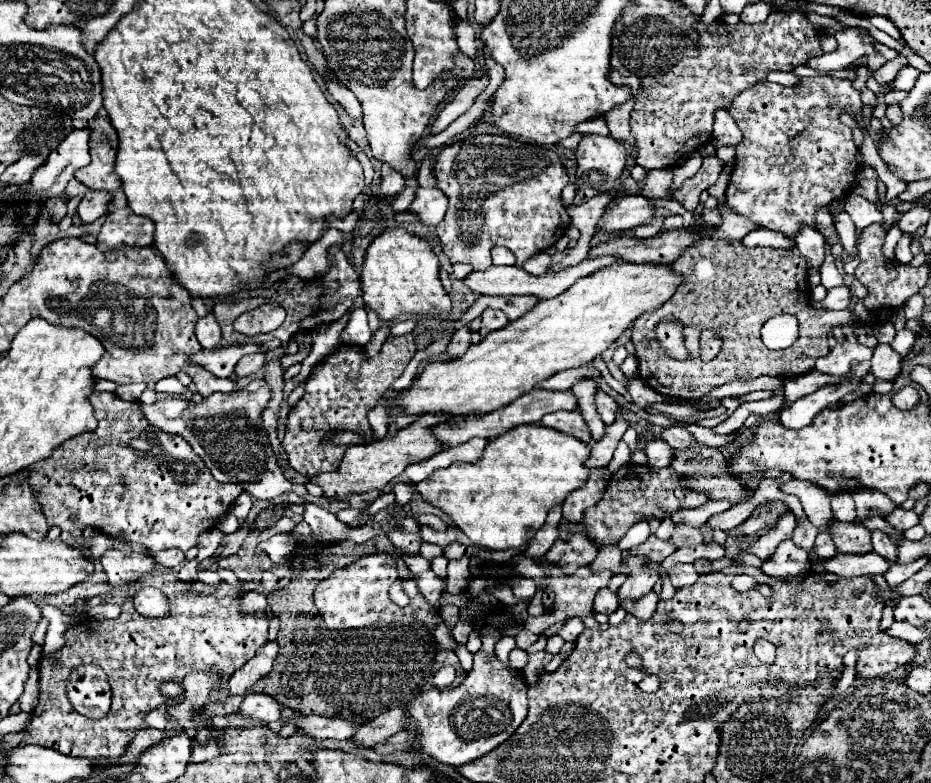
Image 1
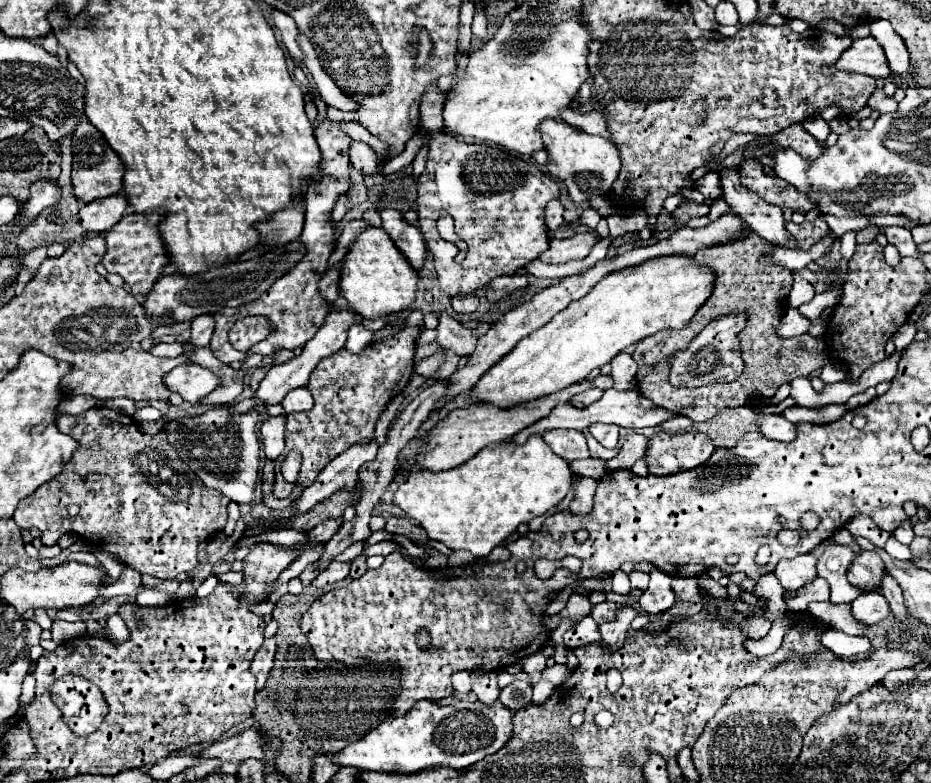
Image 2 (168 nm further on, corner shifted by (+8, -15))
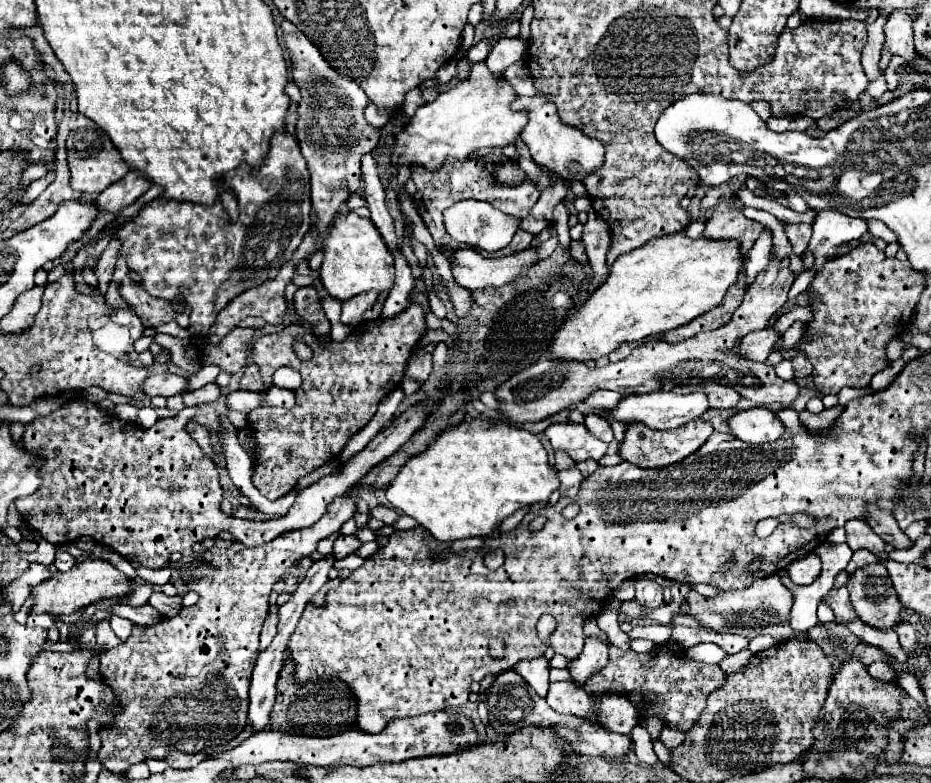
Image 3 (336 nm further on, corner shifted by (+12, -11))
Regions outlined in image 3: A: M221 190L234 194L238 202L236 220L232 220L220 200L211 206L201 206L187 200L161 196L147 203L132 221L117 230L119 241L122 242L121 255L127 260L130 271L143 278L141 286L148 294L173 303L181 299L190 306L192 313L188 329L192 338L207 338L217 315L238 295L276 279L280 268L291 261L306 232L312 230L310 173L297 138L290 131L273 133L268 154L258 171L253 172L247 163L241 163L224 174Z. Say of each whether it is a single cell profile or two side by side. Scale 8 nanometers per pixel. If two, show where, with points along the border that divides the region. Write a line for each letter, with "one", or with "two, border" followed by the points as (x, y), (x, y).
A: one

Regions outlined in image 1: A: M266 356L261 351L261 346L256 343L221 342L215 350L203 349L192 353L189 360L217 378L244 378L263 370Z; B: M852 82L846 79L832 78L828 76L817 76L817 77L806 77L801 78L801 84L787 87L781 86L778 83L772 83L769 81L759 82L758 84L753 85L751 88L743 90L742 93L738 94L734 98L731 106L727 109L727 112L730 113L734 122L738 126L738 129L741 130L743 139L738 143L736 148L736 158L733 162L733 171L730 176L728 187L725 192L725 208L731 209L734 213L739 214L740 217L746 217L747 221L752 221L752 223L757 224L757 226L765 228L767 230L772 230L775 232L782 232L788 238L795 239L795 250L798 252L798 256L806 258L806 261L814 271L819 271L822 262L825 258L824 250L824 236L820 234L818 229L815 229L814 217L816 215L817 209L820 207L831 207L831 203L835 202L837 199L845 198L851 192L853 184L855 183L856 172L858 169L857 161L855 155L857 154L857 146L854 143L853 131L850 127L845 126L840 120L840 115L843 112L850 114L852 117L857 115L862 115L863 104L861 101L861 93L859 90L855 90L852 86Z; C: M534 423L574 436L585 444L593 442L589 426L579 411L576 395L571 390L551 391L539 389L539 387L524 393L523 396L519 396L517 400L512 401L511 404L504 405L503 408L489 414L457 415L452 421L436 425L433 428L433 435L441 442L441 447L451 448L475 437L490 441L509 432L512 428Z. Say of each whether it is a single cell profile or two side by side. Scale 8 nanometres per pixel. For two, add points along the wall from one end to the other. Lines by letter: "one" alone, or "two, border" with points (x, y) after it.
A: two, border (260, 351), (244, 355), (234, 366), (234, 376)
B: two, border (814, 227), (807, 226), (802, 222), (798, 226), (795, 238)
C: two, border (578, 410), (553, 411), (545, 414), (540, 422)

